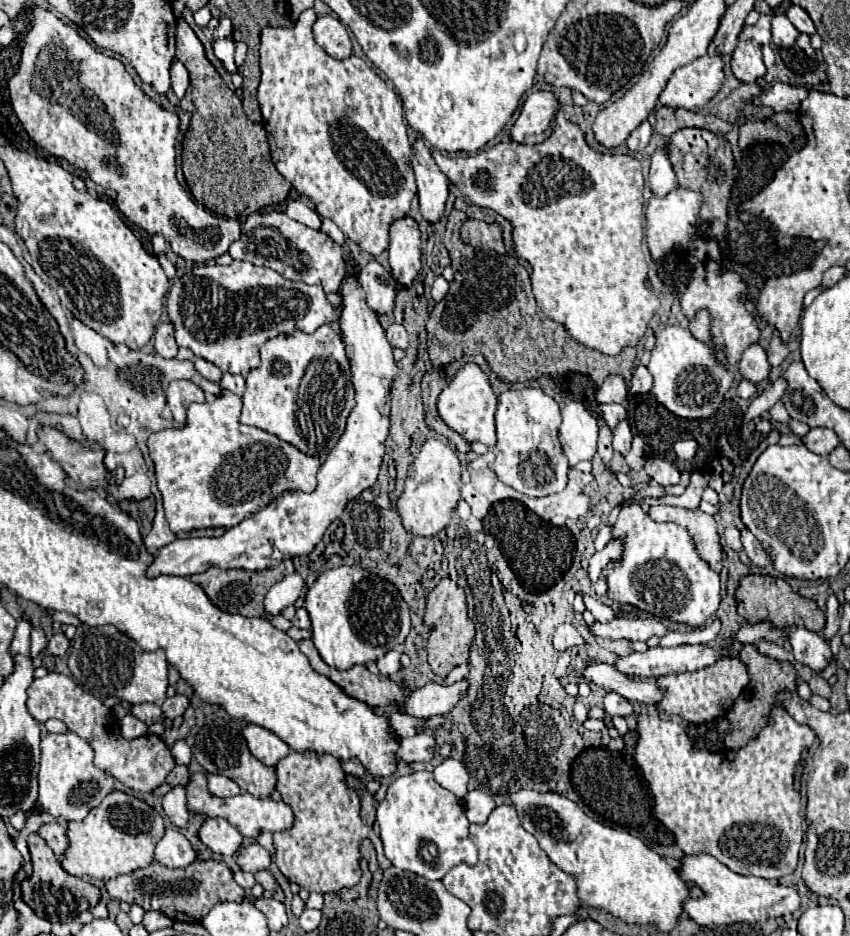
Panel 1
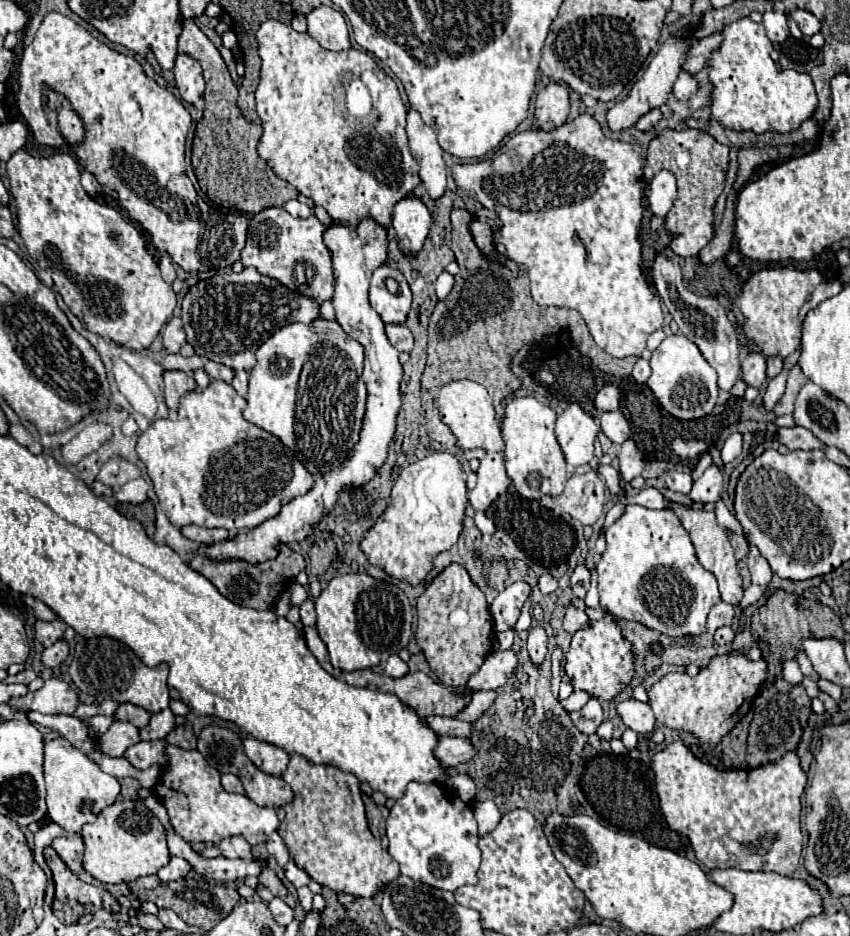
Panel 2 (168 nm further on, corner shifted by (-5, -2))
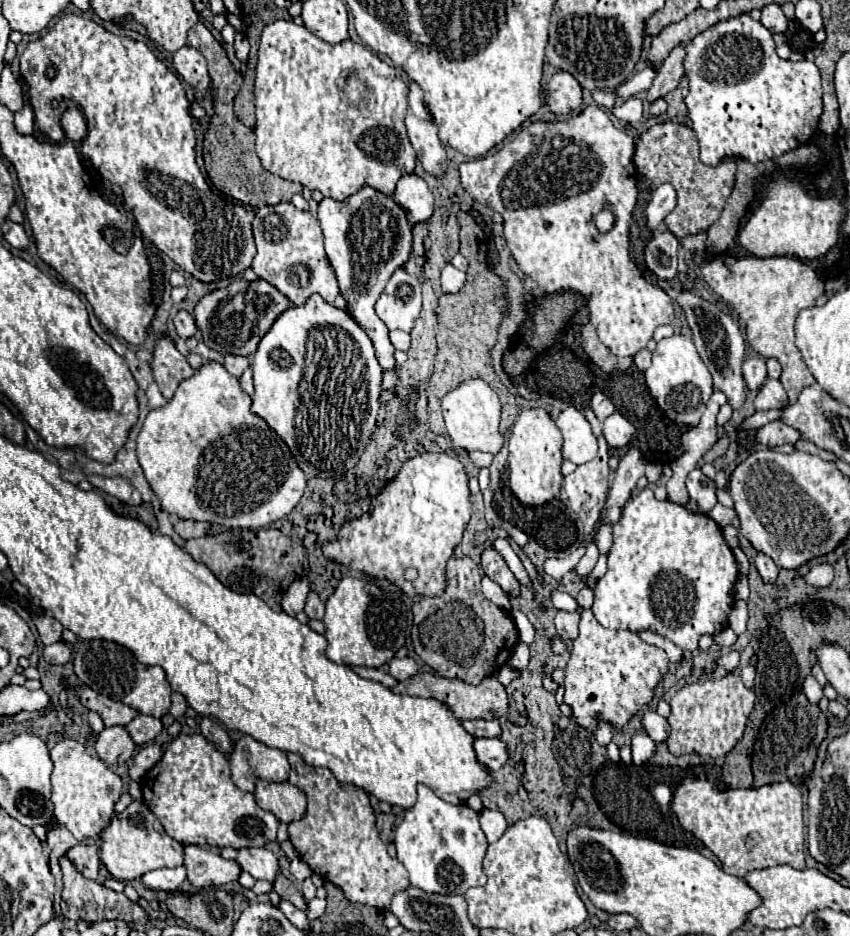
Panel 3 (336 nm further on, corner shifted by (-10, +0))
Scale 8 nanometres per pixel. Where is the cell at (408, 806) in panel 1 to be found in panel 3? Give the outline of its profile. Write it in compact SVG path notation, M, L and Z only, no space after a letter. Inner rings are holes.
M423 784L417 786L417 802L411 810L405 810L403 822L397 826L395 830L395 848L397 848L397 858L399 862L407 868L411 884L417 886L419 890L427 892L427 894L459 894L463 896L469 888L473 886L485 886L487 884L487 876L483 872L483 856L487 852L487 838L479 826L479 814L475 810L471 810L467 804L449 804L443 802L439 796L435 796L435 792Z

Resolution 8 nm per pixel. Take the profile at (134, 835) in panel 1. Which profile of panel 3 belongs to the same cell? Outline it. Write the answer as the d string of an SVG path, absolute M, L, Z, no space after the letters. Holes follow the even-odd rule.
M143 800L131 802L119 816L115 816L109 826L101 832L101 862L107 866L109 874L117 880L135 880L157 868L177 868L183 866L183 844L173 840Z

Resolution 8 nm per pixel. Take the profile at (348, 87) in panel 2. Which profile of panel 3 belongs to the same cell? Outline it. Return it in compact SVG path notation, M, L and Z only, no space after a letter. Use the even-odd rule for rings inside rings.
M277 20L269 26L265 26L259 42L259 60L257 60L257 74L255 74L255 138L257 138L257 156L265 170L269 170L275 176L281 176L285 180L299 182L307 186L309 190L319 190L323 196L343 200L351 196L359 186L375 186L375 190L383 190L385 194L395 192L395 182L403 174L411 174L415 168L415 150L407 138L405 132L405 112L407 112L407 84L403 82L401 74L389 66L385 60L381 60L373 50L365 48L363 44L357 44L353 40L343 40L339 44L327 44L313 36L305 26L297 26L287 20Z

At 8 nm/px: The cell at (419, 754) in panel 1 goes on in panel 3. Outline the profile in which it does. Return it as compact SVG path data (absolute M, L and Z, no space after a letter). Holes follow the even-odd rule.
M477 738L475 740L475 752L479 762L483 762L489 770L499 770L507 762L507 746L499 738Z

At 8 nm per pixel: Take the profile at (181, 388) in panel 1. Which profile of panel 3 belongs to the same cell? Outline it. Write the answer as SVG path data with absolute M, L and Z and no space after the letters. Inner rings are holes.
M163 334L161 340L155 346L151 370L153 370L155 382L157 382L159 390L161 390L161 394L167 400L175 392L175 386L179 386L179 382L183 378L189 378L195 372L189 366L187 358L175 348L175 344L173 344L173 340L171 340L169 334Z

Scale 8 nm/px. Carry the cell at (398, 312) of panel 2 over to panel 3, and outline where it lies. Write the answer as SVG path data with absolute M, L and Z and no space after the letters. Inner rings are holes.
M399 268L389 284L385 286L385 292L375 304L377 316L387 324L389 330L405 330L409 332L419 318L421 310L421 282L413 276L409 276L403 268Z

